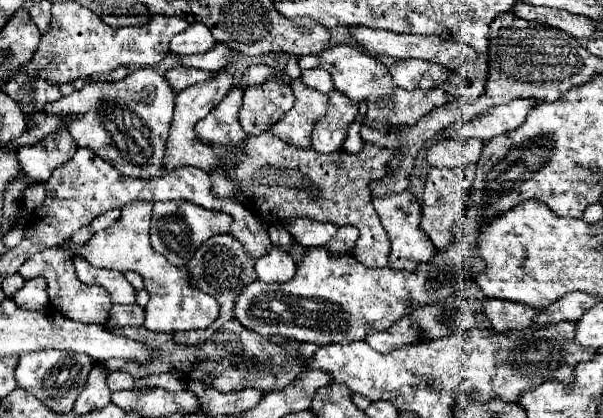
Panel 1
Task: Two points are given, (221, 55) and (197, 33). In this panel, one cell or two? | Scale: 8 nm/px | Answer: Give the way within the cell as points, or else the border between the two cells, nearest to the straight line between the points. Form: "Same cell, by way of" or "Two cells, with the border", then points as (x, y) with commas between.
Two cells, with the border (177, 56), (196, 56), (197, 54), (207, 53), (208, 49), (211, 49), (212, 45), (215, 43)

